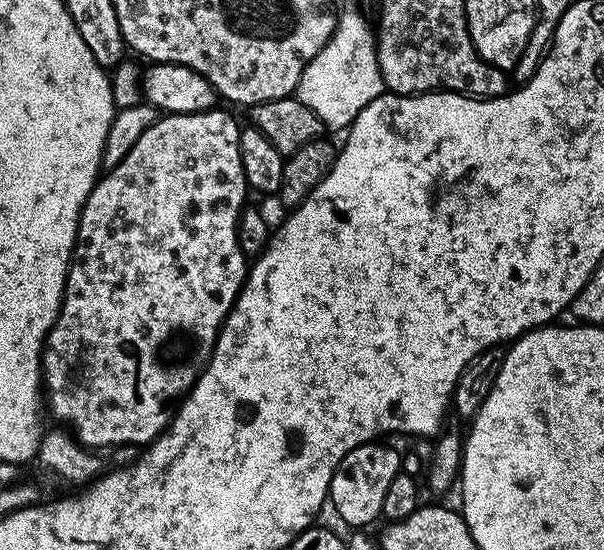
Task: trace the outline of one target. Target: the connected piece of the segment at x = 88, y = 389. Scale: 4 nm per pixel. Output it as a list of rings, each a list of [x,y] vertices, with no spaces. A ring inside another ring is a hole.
[[[219,111],[160,115],[155,124],[149,126],[149,130],[145,130],[145,134],[137,138],[137,142],[133,142],[133,150],[129,150],[129,154],[125,154],[125,158],[121,158],[115,168],[100,175],[95,181],[95,188],[79,215],[75,251],[71,253],[71,263],[67,265],[67,281],[63,287],[63,305],[47,339],[43,341],[43,386],[49,412],[51,408],[52,414],[60,420],[58,423],[70,429],[75,440],[88,450],[119,450],[124,445],[146,446],[166,432],[171,422],[172,409],[191,391],[195,380],[209,362],[221,326],[243,289],[249,260],[239,249],[238,226],[239,216],[249,200],[249,189],[245,170],[241,166],[241,124],[229,113]]]

